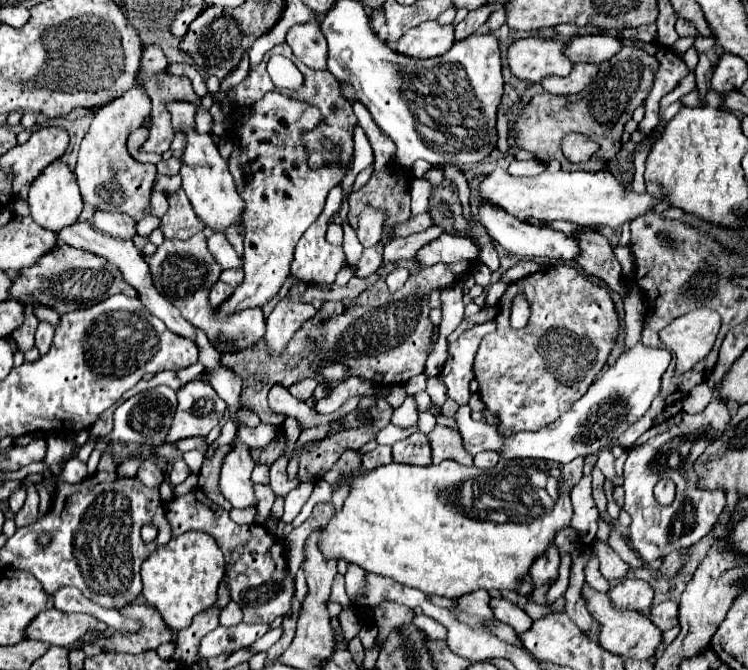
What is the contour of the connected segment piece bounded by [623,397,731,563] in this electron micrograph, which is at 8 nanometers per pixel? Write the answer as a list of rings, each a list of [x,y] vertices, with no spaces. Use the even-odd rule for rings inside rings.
[[[715,397],[699,415],[679,413],[675,417],[669,417],[665,423],[653,425],[651,435],[645,433],[635,441],[633,449],[639,449],[639,451],[629,451],[629,457],[625,461],[623,509],[633,519],[629,527],[629,543],[641,555],[643,561],[651,563],[655,559],[665,557],[667,553],[675,549],[695,545],[699,539],[703,539],[711,531],[713,523],[719,519],[725,507],[725,491],[701,489],[699,477],[693,465],[703,455],[707,445],[719,439],[719,435],[723,435],[729,419],[731,415],[729,415],[727,403]],[[665,477],[675,481],[677,495],[679,495],[679,499],[675,499],[669,507],[659,505],[653,497],[655,483]]]

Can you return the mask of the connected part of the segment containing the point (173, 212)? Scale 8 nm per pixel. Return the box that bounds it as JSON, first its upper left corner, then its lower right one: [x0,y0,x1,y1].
[159,189,205,239]

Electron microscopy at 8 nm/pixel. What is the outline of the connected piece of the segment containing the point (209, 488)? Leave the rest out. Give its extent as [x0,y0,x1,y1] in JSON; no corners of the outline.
[199,449,231,511]

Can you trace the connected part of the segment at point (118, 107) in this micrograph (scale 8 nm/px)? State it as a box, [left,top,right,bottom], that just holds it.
[75,87,157,221]

